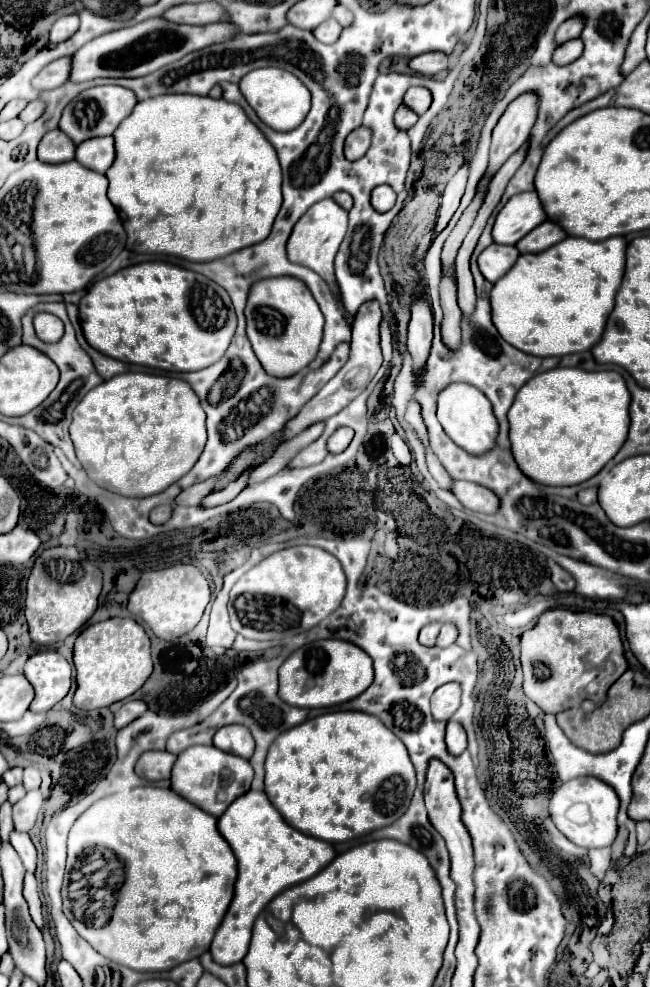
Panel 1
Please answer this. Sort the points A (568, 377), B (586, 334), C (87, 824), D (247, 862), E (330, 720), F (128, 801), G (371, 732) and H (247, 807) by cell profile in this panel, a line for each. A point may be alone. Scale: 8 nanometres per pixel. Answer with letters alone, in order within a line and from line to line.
A
B
C F
D H
E G

